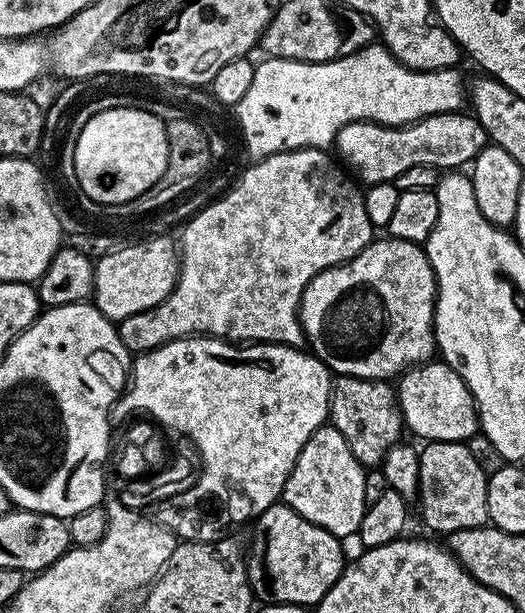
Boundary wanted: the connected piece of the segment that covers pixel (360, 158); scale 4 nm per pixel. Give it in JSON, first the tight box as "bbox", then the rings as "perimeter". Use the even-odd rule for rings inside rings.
{"bbox":[333,110,489,186],"perimeter":[[[463,110],[442,112],[436,116],[426,116],[415,124],[404,124],[401,128],[358,120],[346,124],[340,130],[333,148],[334,151],[339,151],[338,159],[367,186],[390,184],[401,174],[405,174],[405,170],[413,170],[413,166],[459,170],[470,165],[489,144],[487,132],[478,118],[474,114],[466,116],[465,113]]]}

